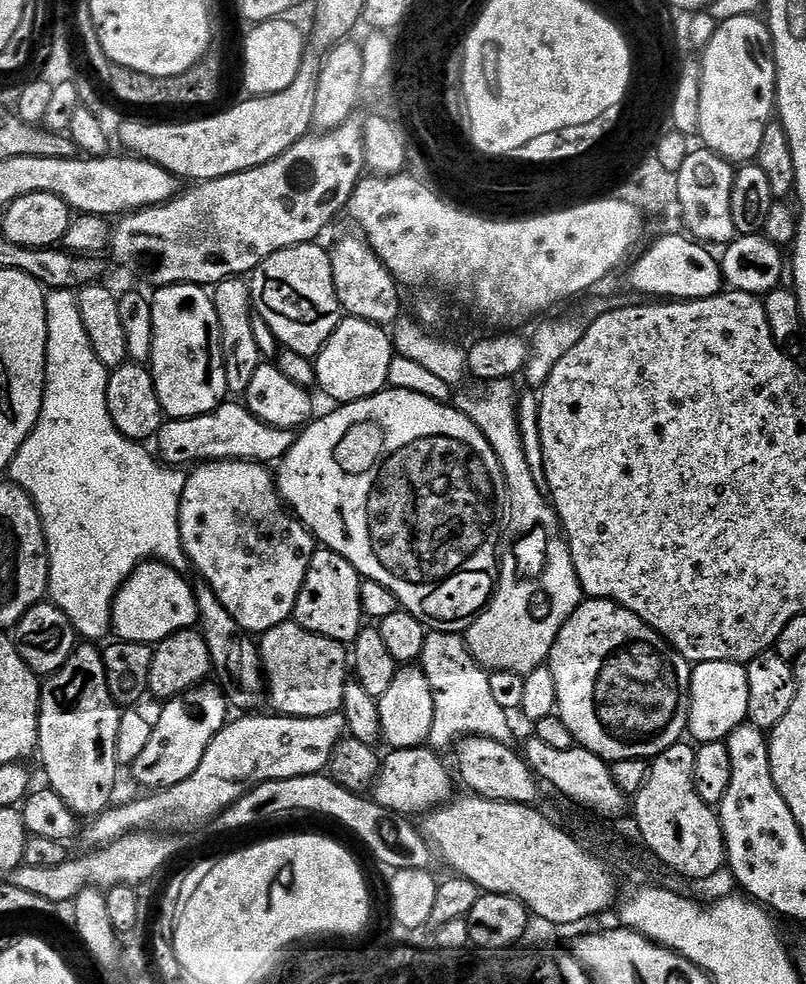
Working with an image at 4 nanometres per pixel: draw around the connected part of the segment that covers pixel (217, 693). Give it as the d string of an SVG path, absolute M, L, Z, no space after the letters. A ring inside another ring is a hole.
M205 682L195 688L178 694L172 700L163 701L160 717L155 717L150 734L150 742L146 742L142 754L130 766L130 772L144 790L169 788L194 774L198 770L198 762L202 762L202 754L206 754L206 746L229 723L230 705L227 696L215 683Z

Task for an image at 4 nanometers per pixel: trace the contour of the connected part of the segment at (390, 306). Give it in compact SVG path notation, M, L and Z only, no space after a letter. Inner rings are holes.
M355 235L340 236L330 244L328 257L334 270L334 290L338 290L338 302L348 316L381 326L391 325L401 315L401 285L390 269L380 261L378 254L374 254L363 235Z

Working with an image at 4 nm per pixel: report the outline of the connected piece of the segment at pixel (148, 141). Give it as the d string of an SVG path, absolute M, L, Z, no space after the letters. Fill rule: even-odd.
M309 55L300 68L298 78L294 78L294 82L286 86L286 90L269 96L244 98L241 104L236 104L217 116L204 116L201 120L180 120L177 124L147 124L144 120L128 120L120 128L120 140L128 147L125 149L131 155L162 166L184 182L217 180L254 167L262 167L271 160L277 160L283 152L290 150L295 143L313 131L314 102L318 94L316 80L320 77L321 63L319 55Z

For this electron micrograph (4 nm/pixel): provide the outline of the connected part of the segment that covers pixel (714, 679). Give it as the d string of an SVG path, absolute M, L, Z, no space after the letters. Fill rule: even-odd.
M702 662L695 665L688 691L687 735L692 735L691 739L697 745L727 741L728 735L748 720L749 696L750 684L745 665L734 662Z

